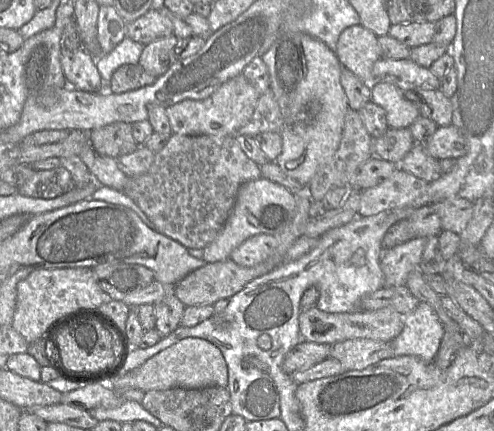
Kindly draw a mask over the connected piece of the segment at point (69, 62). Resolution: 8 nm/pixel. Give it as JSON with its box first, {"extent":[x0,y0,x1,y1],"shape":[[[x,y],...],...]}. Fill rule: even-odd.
{"extent":[61,48,104,92],"shape":[[[80,48],[75,51],[62,49],[61,65],[70,87],[85,92],[100,92],[104,83],[96,66],[96,58]]]}

